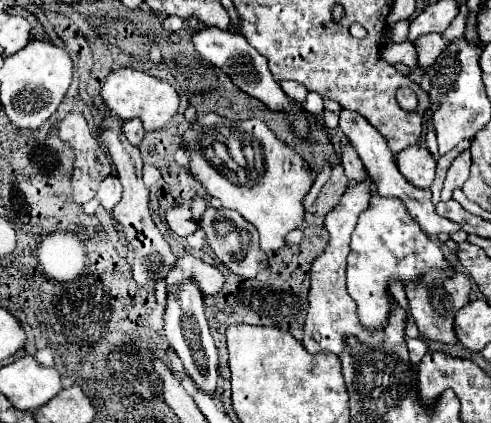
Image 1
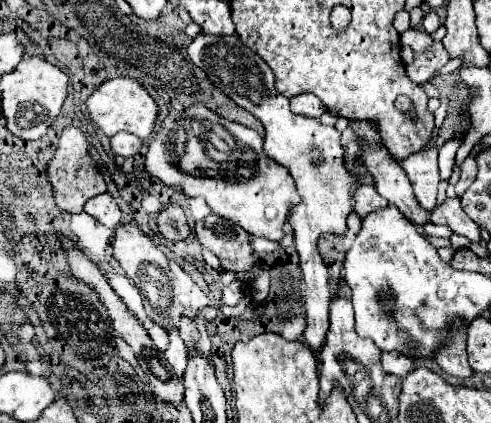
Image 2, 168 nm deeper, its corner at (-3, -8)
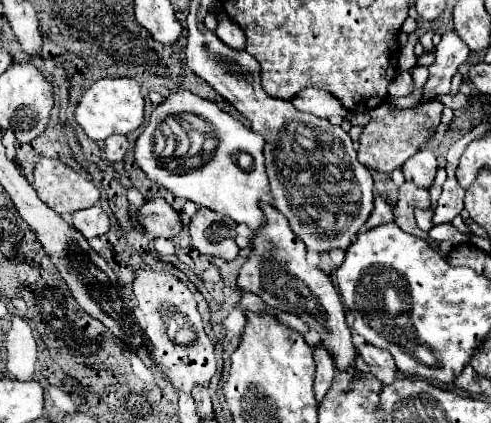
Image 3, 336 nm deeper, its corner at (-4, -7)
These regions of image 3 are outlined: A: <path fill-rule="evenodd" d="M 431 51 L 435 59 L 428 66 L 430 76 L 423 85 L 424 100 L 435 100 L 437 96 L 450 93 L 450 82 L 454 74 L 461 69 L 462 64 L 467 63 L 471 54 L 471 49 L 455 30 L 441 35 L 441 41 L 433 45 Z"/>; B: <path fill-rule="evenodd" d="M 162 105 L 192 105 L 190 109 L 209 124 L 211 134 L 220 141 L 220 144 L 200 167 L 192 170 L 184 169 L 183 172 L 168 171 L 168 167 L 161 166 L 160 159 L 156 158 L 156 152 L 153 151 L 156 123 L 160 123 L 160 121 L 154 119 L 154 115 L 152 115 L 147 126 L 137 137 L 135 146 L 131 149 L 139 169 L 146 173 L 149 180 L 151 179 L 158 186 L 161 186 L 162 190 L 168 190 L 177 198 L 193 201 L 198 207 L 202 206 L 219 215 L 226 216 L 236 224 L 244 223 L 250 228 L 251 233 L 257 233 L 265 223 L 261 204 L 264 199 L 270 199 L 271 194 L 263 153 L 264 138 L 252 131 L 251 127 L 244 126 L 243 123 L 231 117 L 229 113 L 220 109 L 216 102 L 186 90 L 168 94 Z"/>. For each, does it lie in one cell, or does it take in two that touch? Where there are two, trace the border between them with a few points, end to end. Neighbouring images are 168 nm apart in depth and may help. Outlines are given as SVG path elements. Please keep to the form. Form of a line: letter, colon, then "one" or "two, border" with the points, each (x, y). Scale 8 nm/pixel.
A: one
B: one

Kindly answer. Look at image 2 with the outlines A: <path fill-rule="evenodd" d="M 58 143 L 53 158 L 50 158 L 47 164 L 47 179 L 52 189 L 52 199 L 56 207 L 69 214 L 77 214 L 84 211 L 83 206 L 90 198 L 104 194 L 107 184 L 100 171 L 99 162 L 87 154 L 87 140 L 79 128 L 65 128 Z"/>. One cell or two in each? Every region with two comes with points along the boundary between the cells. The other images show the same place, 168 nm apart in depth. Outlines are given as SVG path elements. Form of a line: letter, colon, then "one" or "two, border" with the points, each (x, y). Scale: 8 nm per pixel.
A: one

